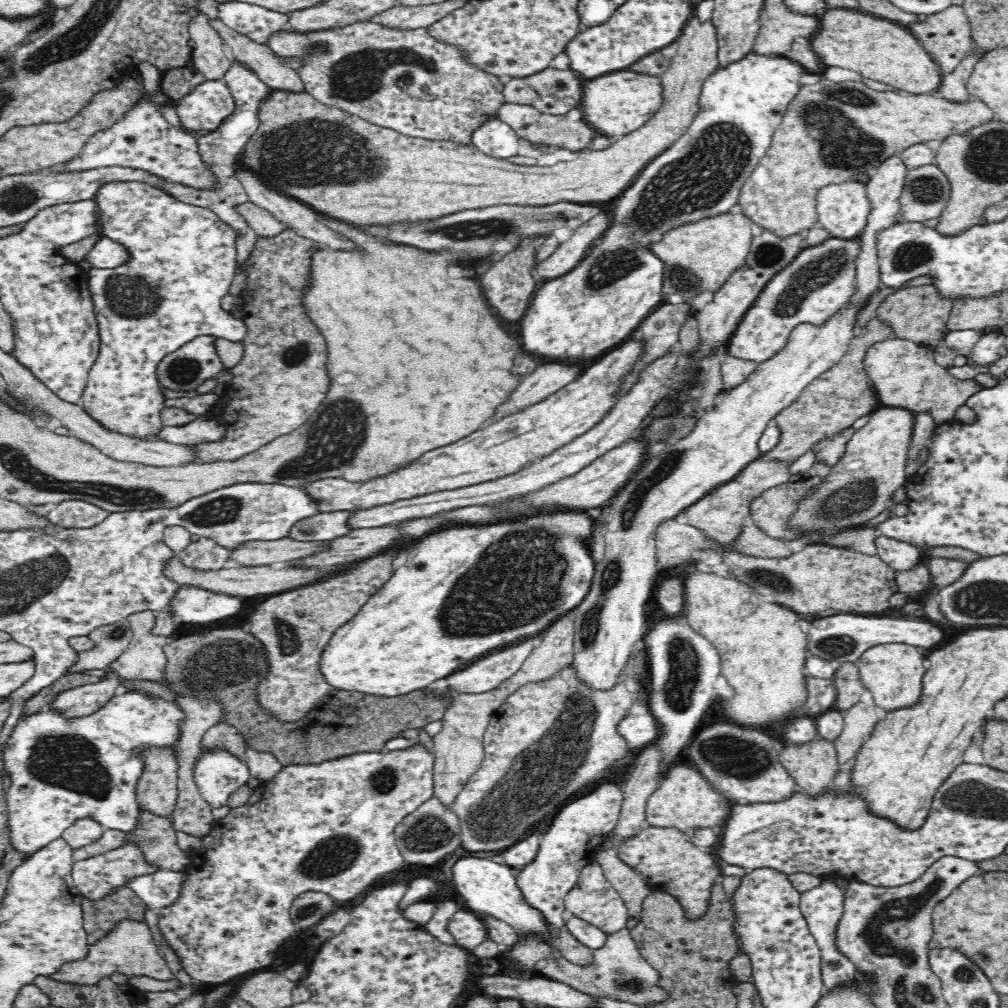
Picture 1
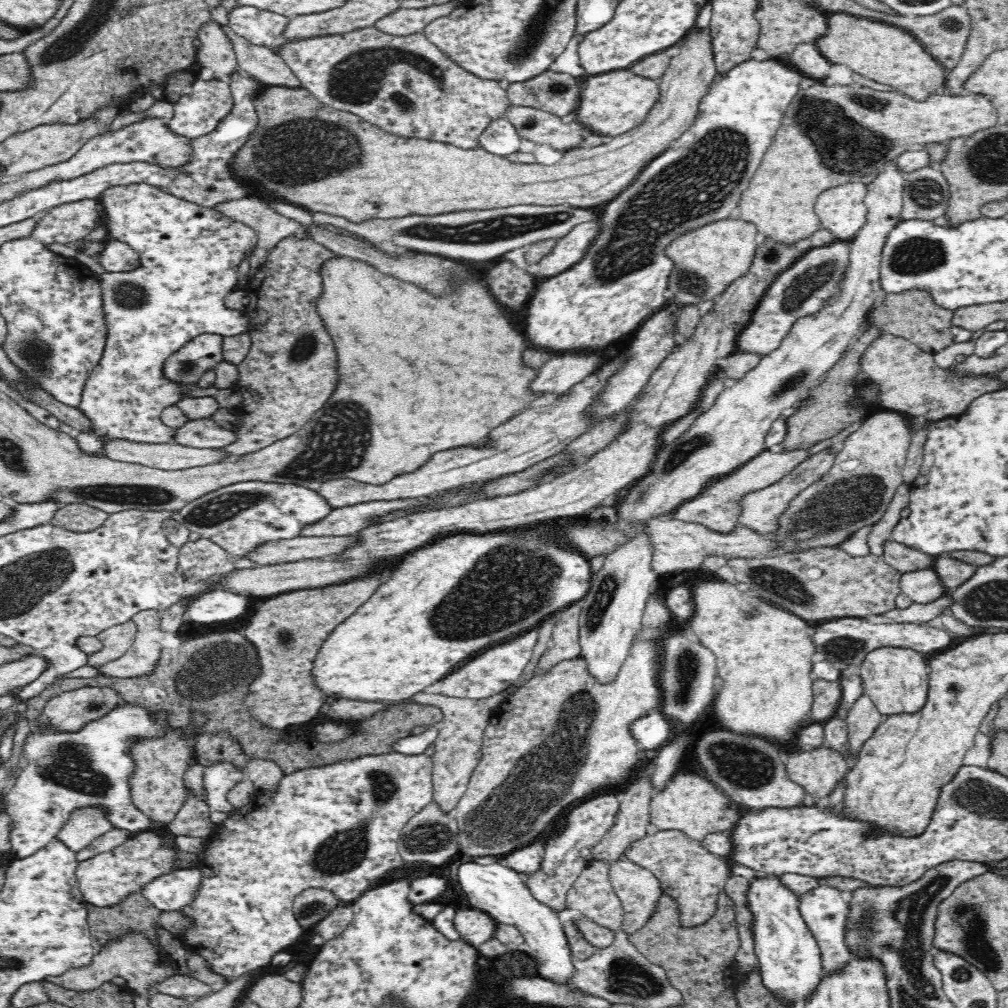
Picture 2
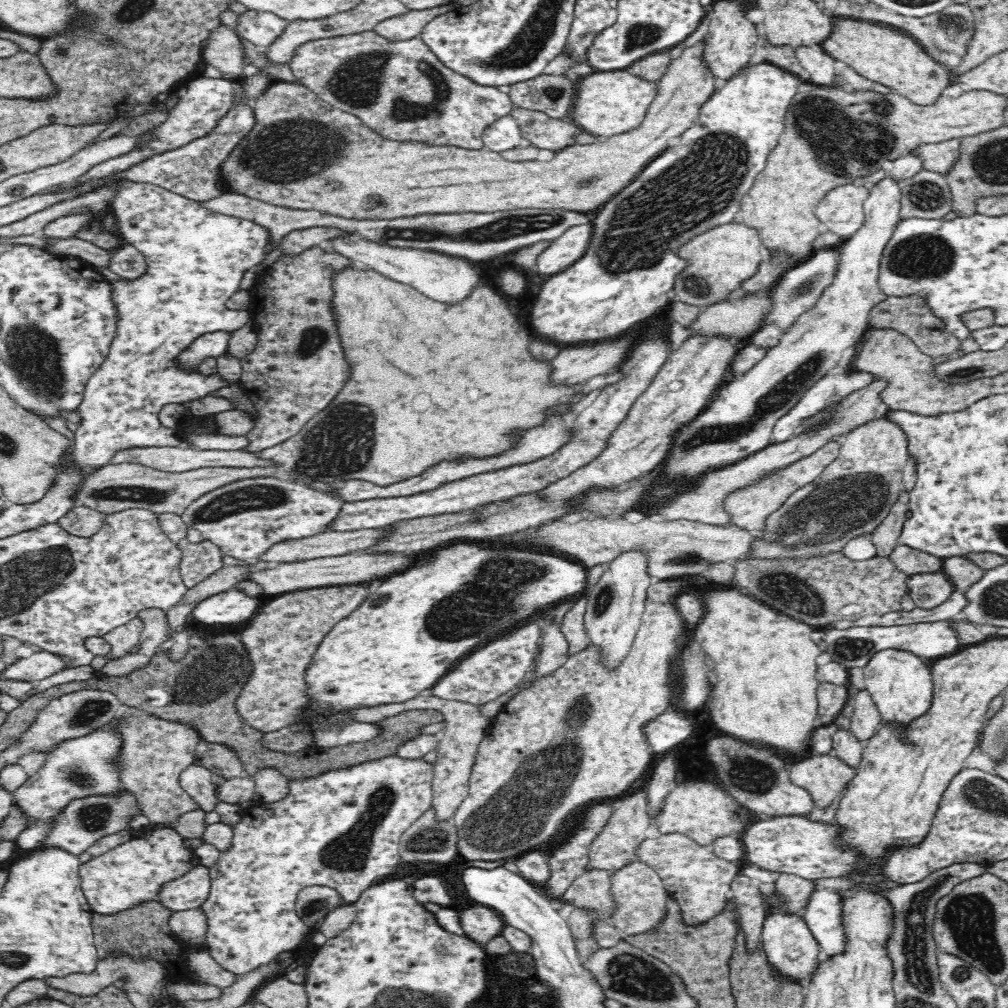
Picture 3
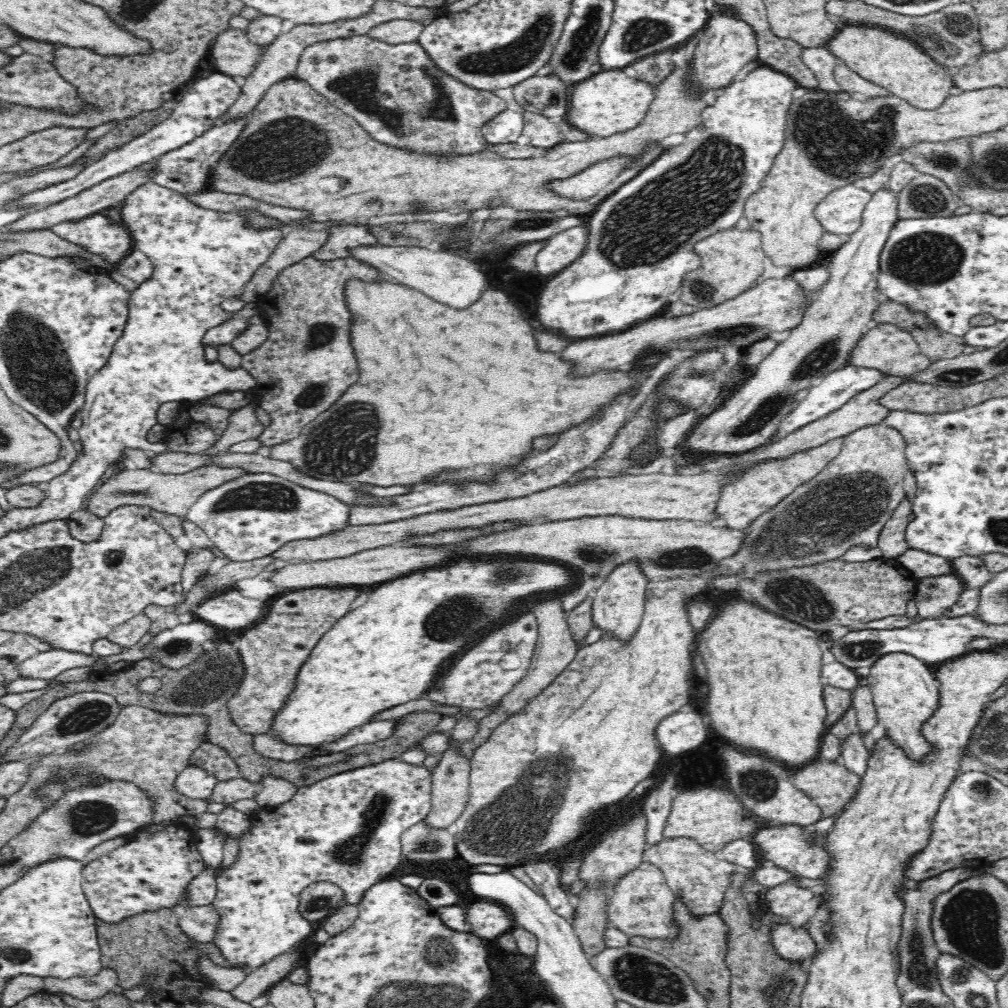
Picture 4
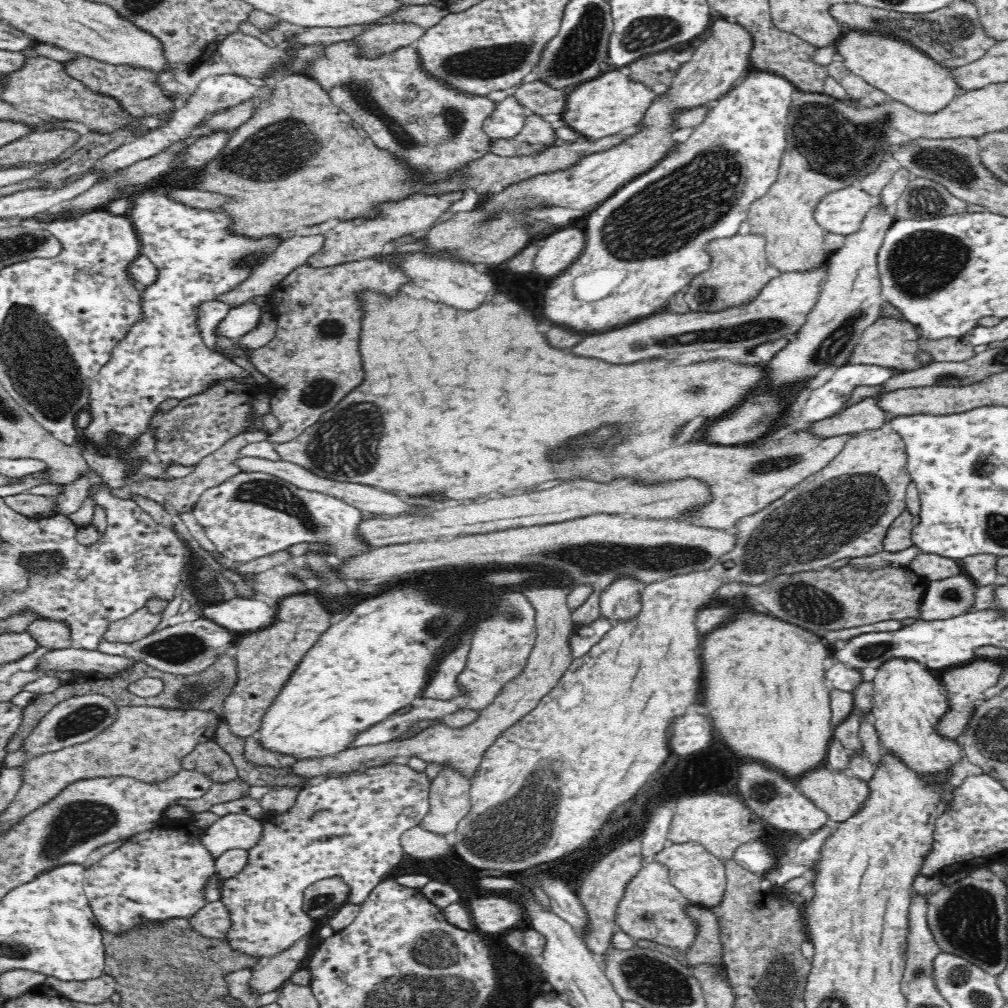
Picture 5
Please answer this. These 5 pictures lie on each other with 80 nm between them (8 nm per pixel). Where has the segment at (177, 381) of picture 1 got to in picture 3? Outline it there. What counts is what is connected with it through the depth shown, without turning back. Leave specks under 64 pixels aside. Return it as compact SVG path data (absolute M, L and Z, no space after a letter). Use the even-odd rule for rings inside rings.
M218 330L210 333L204 333L201 337L196 338L192 342L192 346L179 355L179 362L183 366L198 366L204 358L218 356L227 353L228 343L233 331Z

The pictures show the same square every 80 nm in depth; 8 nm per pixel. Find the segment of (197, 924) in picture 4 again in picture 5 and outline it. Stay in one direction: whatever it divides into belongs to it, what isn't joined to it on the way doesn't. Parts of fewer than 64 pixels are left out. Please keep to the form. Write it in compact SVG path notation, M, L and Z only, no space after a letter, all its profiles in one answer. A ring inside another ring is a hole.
M221 899L203 906L189 921L206 938L226 939L232 926L230 911Z

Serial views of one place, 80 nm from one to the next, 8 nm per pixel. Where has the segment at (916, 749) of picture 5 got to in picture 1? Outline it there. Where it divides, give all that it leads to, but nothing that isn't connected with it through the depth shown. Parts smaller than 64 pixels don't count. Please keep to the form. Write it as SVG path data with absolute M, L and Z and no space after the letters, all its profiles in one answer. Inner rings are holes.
M881 644L866 650L855 662L865 689L872 693L875 706L887 712L917 705L922 698L926 653L907 644Z

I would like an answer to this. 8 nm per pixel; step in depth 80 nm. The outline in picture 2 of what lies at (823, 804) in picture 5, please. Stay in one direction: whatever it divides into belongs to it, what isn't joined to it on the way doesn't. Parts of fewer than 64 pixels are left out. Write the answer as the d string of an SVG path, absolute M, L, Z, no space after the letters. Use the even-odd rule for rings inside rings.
M828 746L813 751L798 749L783 759L790 780L802 786L814 805L826 800L850 770L846 766L846 758Z

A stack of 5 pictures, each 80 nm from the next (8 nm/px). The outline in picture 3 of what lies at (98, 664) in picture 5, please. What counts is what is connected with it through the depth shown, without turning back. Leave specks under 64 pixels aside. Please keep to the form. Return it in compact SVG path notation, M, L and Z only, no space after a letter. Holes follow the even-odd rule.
M41 651L33 653L28 658L21 658L8 666L2 677L37 683L68 667L69 662L60 655Z

